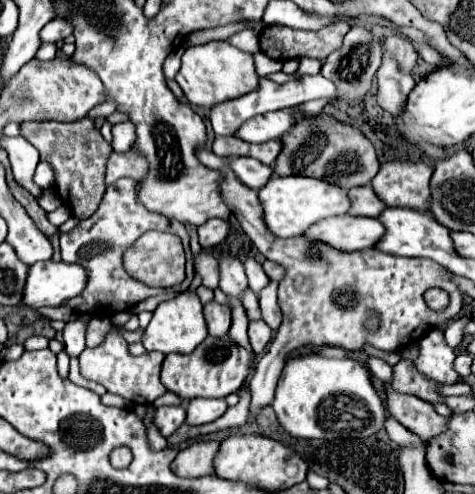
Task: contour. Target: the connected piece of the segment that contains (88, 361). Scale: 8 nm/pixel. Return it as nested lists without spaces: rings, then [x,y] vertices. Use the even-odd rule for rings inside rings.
[[[112,329],[104,337],[102,345],[82,351],[80,371],[86,379],[92,379],[92,381],[104,385],[106,391],[110,391],[110,393],[116,393],[116,395],[120,395],[120,397],[124,397],[132,403],[150,405],[150,403],[154,403],[154,399],[158,399],[160,395],[166,393],[166,387],[160,381],[162,361],[164,361],[162,353],[146,353],[146,355],[140,355],[140,357],[130,355],[128,343],[122,337],[122,333],[118,329]]]

